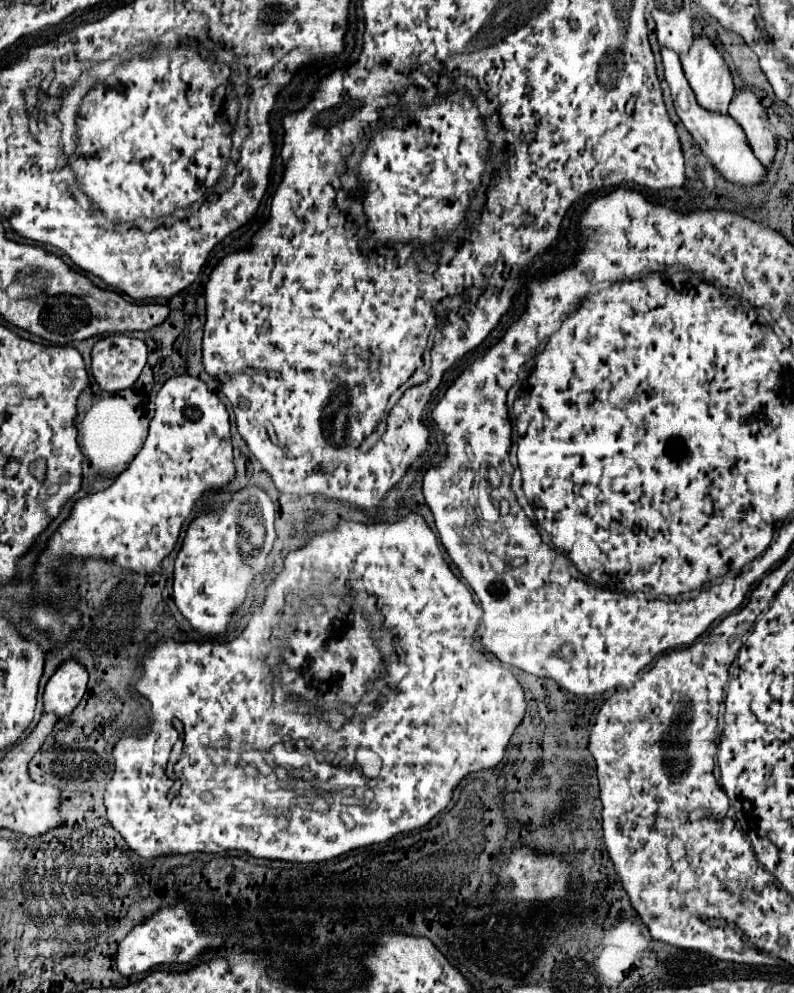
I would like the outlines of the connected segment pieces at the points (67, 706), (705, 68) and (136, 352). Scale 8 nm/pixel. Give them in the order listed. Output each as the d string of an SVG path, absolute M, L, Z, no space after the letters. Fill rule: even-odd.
M67 660L57 668L57 672L49 678L49 682L45 686L43 712L45 714L55 714L57 718L65 718L75 710L75 706L81 702L85 692L87 692L87 672L85 672L85 668L77 662L73 662L73 660Z
M695 36L695 42L691 46L691 50L681 58L683 64L683 72L689 80L689 86L693 88L699 106L703 106L709 112L715 114L727 114L729 102L735 96L735 86L733 86L733 78L731 72L723 60L723 56L715 50L715 46L709 42L709 38L705 36Z
M113 334L101 338L91 352L91 374L101 390L119 392L129 388L147 364L143 340Z

